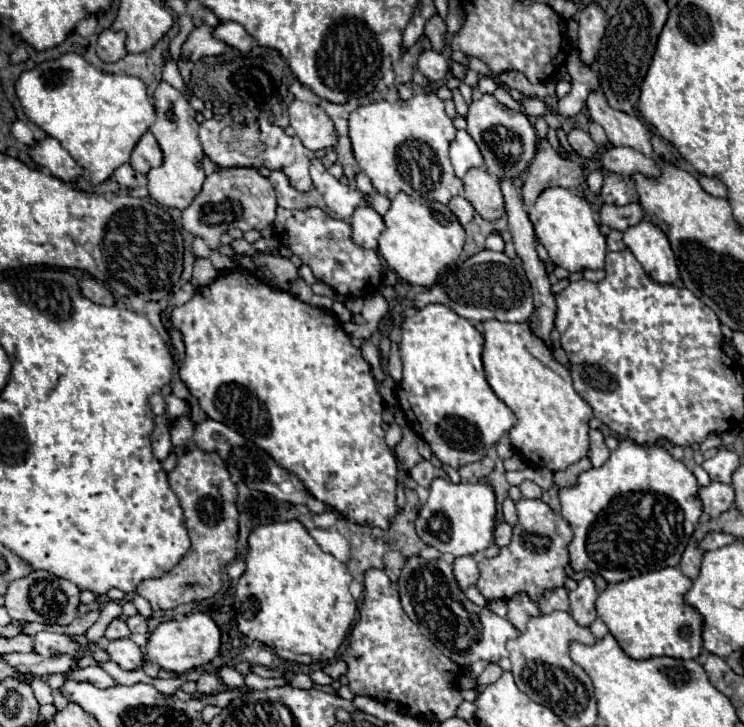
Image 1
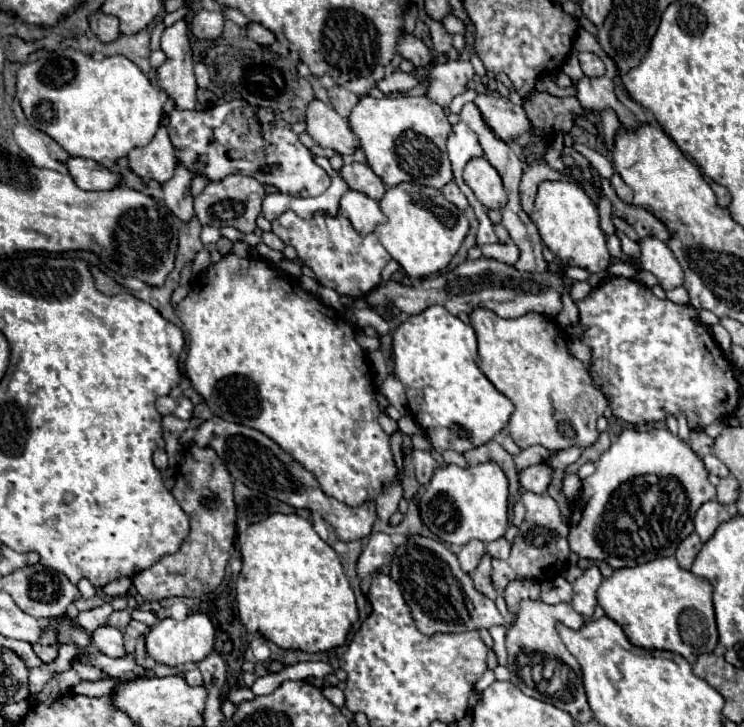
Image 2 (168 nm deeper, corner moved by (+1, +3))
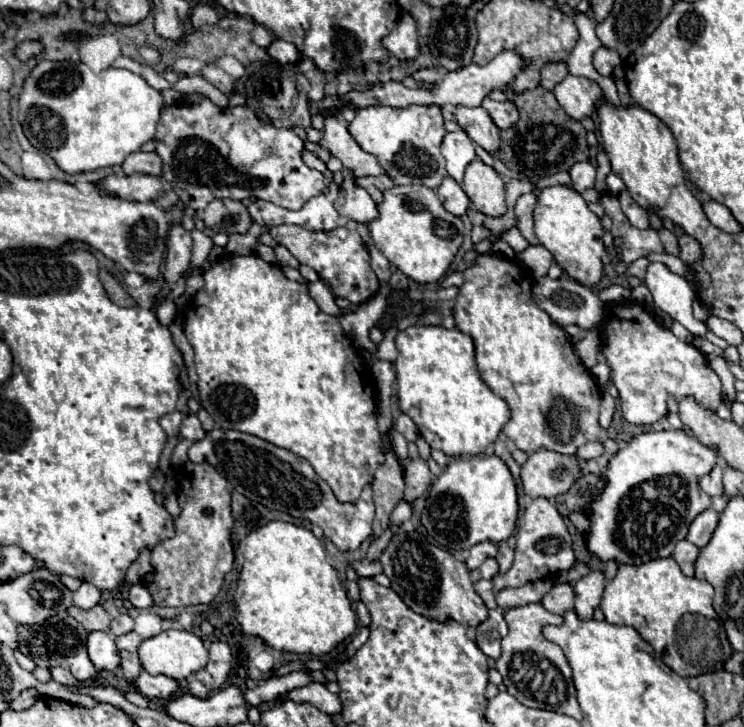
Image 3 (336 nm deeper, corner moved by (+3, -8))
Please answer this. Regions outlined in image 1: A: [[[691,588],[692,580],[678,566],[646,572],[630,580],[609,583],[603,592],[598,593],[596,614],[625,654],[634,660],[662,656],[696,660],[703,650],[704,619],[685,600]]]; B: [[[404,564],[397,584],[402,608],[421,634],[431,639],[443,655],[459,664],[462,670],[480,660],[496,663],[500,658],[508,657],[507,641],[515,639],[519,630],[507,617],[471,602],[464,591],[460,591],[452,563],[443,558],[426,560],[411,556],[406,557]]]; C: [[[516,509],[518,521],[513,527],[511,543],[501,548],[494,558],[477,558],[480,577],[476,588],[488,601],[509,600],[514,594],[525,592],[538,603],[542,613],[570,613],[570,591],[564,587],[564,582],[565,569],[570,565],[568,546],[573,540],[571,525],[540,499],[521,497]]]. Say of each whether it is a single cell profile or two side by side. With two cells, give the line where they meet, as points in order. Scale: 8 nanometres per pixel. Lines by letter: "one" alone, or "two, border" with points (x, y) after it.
A: one
B: one
C: two, border (563, 587), (555, 586), (547, 590), (537, 600), (538, 602)

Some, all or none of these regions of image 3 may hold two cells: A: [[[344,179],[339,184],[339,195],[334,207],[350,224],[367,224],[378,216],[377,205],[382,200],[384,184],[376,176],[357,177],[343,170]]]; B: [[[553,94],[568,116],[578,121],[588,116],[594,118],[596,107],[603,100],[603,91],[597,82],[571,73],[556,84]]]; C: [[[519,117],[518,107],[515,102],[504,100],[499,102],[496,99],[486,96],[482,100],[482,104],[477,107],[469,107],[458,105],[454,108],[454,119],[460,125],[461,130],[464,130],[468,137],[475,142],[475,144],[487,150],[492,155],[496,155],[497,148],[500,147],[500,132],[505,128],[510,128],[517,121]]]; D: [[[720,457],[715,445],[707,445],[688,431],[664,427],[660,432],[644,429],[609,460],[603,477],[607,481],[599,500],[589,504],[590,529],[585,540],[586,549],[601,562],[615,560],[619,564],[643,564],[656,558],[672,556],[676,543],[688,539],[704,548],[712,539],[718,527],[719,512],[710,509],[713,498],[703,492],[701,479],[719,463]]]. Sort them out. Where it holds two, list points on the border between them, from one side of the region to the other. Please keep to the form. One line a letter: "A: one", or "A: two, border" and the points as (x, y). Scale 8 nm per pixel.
A: two, border (357, 177), (356, 181), (377, 204)
B: one
C: two, border (480, 105), (488, 112), (493, 123), (501, 130)
D: two, border (709, 509), (704, 509), (689, 524), (686, 538)

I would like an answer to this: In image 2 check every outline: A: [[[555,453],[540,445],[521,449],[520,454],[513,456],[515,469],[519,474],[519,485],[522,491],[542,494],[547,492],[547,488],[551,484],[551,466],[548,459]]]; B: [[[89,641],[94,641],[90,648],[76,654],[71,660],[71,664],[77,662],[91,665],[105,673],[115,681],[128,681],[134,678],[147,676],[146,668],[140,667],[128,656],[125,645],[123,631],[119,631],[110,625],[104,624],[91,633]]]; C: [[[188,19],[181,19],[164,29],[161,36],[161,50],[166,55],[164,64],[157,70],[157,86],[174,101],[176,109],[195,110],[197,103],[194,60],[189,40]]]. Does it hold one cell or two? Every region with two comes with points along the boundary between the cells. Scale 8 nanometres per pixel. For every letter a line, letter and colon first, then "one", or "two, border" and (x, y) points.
A: two, border (546, 462), (531, 464), (518, 472)
B: two, border (93, 648), (113, 658), (127, 656)
C: one

